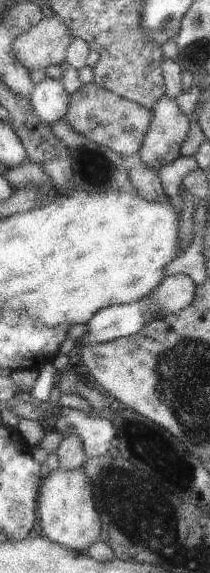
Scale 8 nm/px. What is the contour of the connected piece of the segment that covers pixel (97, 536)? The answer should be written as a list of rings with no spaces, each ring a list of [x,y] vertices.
[[[58,467],[50,471],[39,497],[39,531],[51,540],[69,548],[87,552],[103,539],[103,523],[97,508],[96,487],[85,467],[67,470]]]

